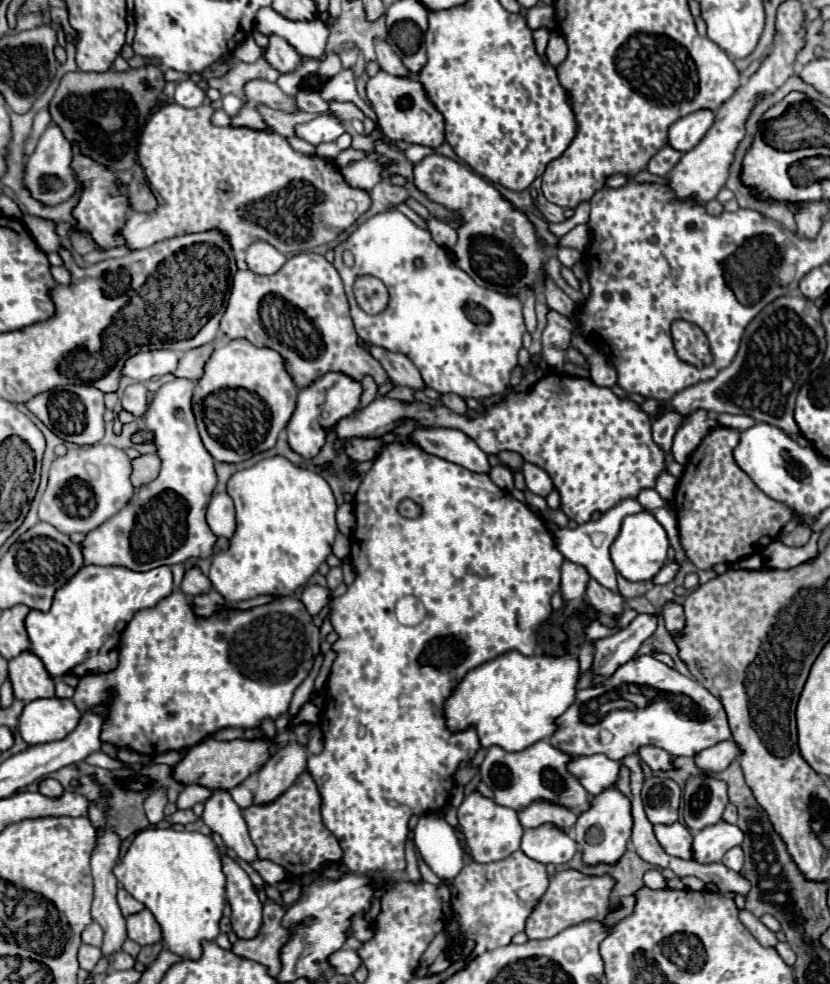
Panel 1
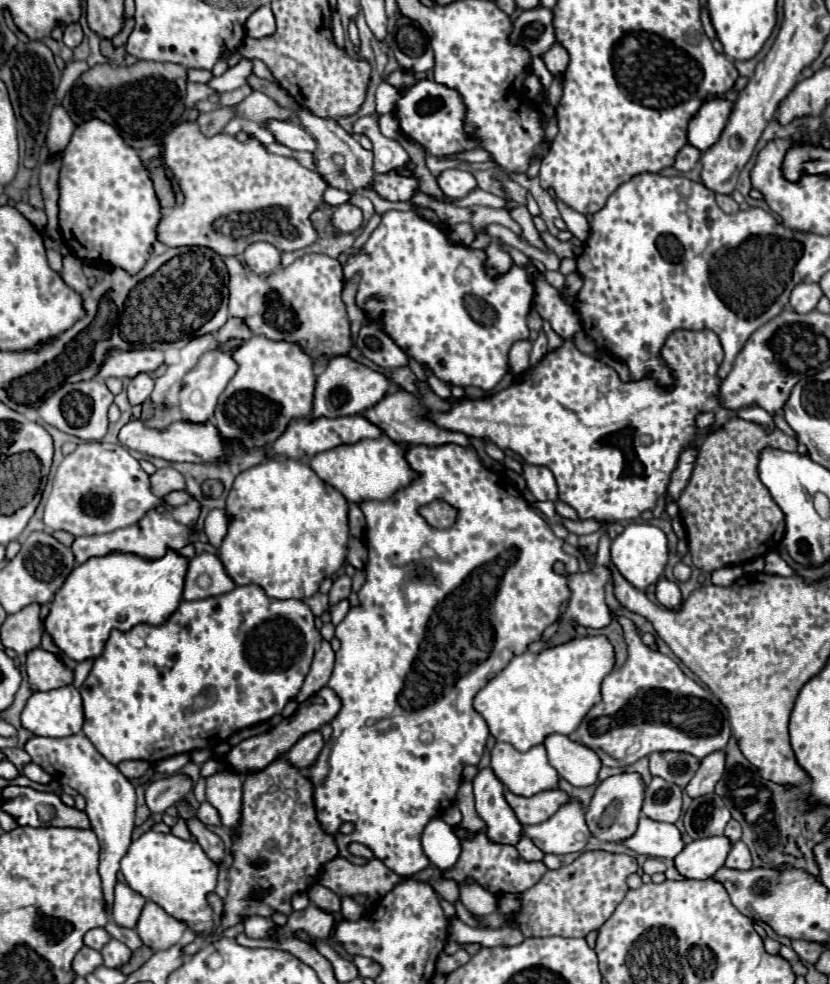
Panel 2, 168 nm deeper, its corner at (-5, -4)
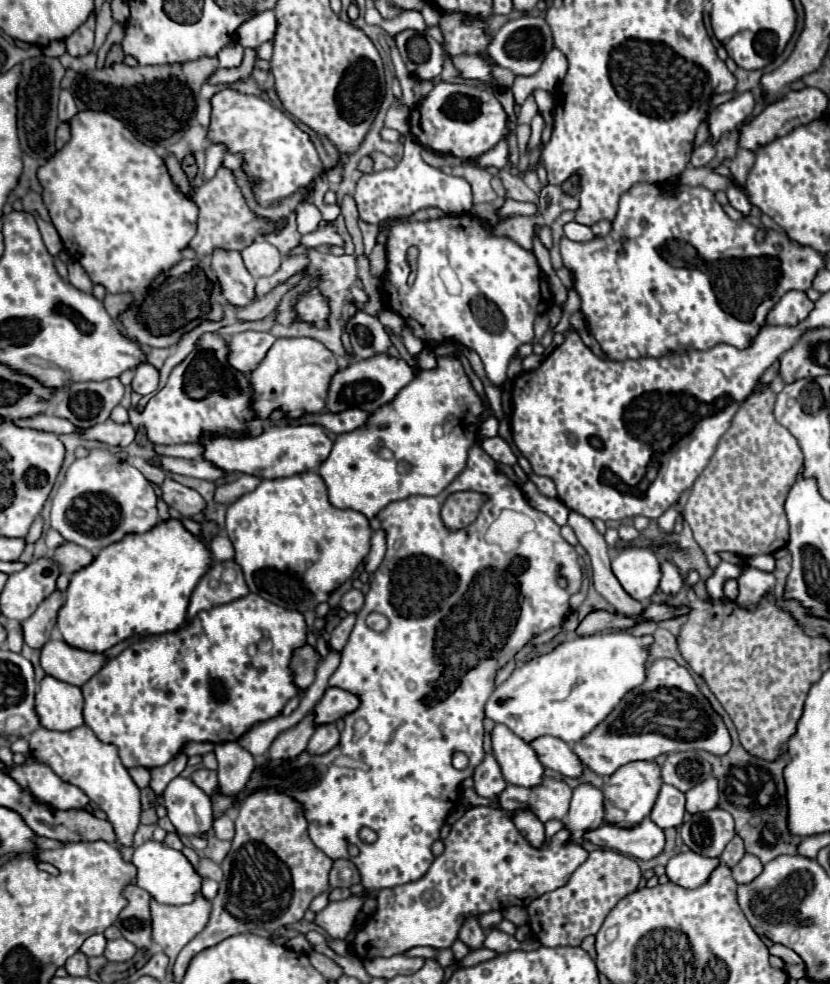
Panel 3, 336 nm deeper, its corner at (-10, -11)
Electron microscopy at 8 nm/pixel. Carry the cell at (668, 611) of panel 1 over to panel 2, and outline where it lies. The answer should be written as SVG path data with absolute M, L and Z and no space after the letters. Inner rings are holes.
M662 575L662 577L658 579L658 583L656 583L656 597L658 597L658 601L660 601L664 607L668 607L668 609L672 609L672 611L678 611L678 609L680 609L680 603L682 603L680 589L678 589L678 585L676 585L674 581L666 579L664 575Z

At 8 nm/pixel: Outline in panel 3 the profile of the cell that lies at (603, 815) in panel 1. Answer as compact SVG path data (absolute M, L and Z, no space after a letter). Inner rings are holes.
M629 762L611 774L603 786L605 796L605 822L619 828L635 828L645 816L649 816L655 798L661 788L661 774L655 762Z

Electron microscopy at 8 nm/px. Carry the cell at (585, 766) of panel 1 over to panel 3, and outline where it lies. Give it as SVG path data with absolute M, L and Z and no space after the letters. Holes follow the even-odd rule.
M541 736L531 742L531 748L537 752L545 768L551 768L567 778L581 778L585 766L583 762L579 762L579 758L575 758L575 752L567 742L555 736Z

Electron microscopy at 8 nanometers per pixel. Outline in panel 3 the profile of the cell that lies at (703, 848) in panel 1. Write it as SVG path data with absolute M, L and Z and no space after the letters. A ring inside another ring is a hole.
M691 850L673 856L667 864L667 876L671 882L683 888L699 888L711 876L711 870L719 866L719 858L703 858Z

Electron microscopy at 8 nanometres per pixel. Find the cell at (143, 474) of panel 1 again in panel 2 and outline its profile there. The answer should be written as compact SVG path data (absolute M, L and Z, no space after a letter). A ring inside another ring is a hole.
M166 467L166 469L156 469L156 473L150 477L152 483L152 491L158 497L166 497L172 491L184 491L186 489L186 481L182 477L180 471Z

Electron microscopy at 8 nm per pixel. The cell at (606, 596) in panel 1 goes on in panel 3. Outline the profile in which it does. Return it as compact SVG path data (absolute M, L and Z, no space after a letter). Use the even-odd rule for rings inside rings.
M669 658L653 660L647 666L645 682L627 692L619 706L615 706L613 712L595 726L595 730L591 730L591 734L573 744L573 752L579 760L601 776L611 776L629 762L655 760L661 754L705 750L709 754L723 756L729 748L731 736L723 718L713 710L705 696L701 700L701 692L687 668Z

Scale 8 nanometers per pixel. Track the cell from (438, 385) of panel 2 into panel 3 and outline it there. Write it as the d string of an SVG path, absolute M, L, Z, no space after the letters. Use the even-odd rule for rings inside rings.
M403 326L401 338L403 338L403 344L405 344L405 348L409 350L409 354L415 356L415 358L419 358L419 354L421 354L423 348L425 348L425 344L423 344L419 338L415 338L407 326Z

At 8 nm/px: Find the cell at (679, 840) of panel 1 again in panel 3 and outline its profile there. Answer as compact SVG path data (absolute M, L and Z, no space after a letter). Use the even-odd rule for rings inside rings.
M645 818L635 828L617 828L603 824L601 828L587 832L585 838L599 848L611 848L621 854L633 856L637 860L651 860L659 856L665 848L665 834L649 818Z

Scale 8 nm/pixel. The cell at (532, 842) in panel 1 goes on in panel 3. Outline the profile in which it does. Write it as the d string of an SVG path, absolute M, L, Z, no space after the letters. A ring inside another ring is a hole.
M581 784L573 790L571 808L565 818L565 830L571 830L571 842L587 842L585 832L603 826L603 792Z

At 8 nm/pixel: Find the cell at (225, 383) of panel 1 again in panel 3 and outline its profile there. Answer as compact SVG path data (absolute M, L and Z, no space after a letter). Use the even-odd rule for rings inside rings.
M279 338L267 352L267 358L263 358L263 362L249 374L253 388L251 410L265 422L271 420L275 410L283 410L287 418L319 414L325 410L327 388L337 368L337 358L321 342L313 338Z

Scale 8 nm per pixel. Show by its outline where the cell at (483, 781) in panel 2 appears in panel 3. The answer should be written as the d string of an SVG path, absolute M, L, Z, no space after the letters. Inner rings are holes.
M487 754L485 760L477 766L475 770L475 792L487 800L491 800L493 804L499 804L499 794L505 790L507 782L501 774L501 768L497 764L497 760L493 758L493 754Z

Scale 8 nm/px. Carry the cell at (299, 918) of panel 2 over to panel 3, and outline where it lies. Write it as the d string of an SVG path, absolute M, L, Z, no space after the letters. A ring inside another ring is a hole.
M351 896L349 900L341 900L341 902L329 902L325 910L317 912L313 924L323 928L331 938L343 940L351 932L355 914L361 910L361 904L363 900L357 896Z

